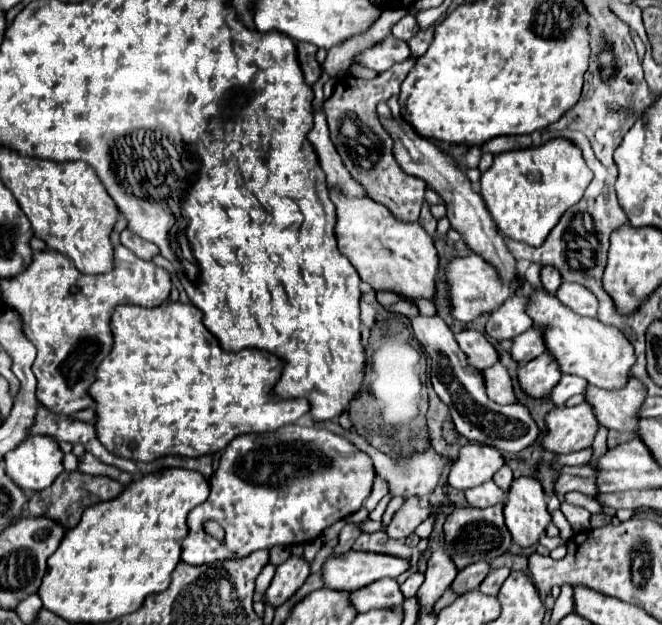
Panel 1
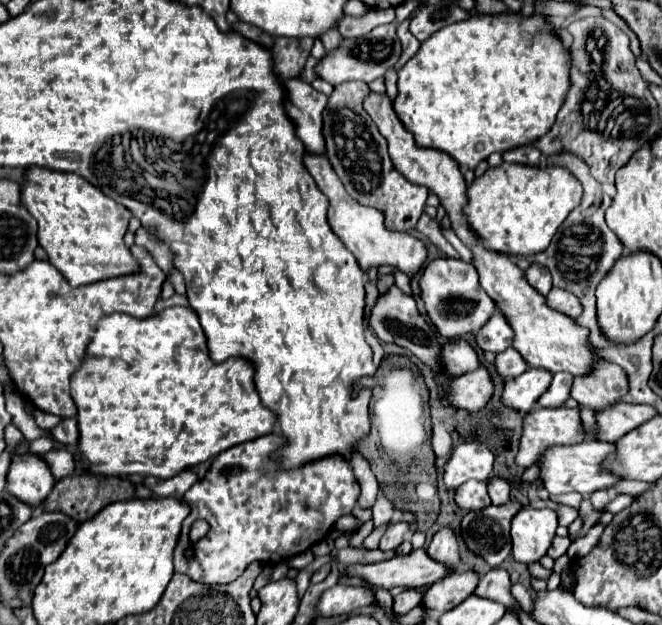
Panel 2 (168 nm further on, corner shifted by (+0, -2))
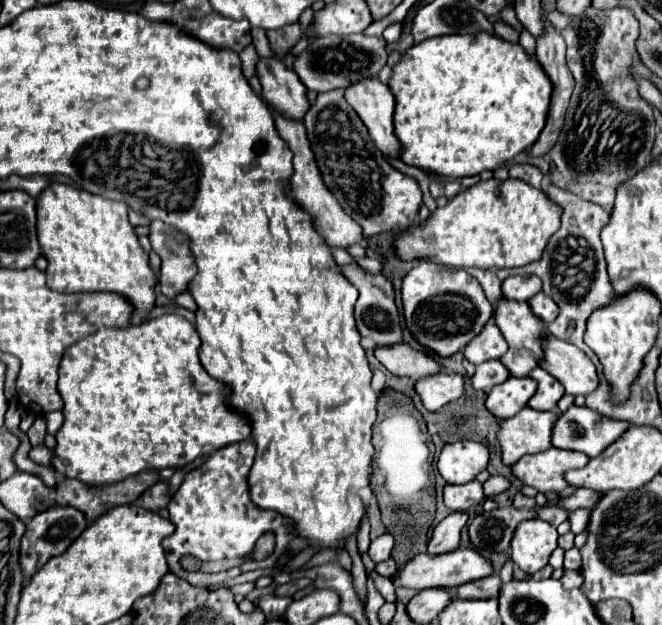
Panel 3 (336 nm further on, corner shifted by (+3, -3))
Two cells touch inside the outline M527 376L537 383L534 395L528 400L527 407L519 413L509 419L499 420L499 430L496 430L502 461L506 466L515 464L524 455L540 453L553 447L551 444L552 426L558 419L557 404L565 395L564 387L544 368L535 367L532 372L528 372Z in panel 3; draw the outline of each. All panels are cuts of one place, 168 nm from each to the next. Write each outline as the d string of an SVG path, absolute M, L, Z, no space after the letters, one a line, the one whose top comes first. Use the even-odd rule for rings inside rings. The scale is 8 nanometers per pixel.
M540 367L532 369L527 376L537 383L537 389L532 398L528 400L527 407L536 409L536 411L557 410L558 401L565 395L562 383Z
M524 407L509 419L499 420L499 440L504 465L515 464L522 456L551 449L552 426L559 411L536 411Z

